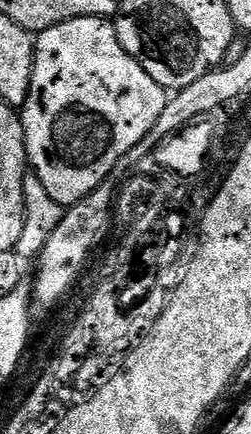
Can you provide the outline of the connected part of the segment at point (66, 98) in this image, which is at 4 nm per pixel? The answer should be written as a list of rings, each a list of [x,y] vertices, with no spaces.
[[[80,18],[79,20],[67,20],[63,24],[55,24],[55,28],[47,28],[47,32],[36,35],[31,88],[25,105],[19,110],[21,127],[25,133],[25,153],[28,165],[35,171],[52,200],[57,201],[61,207],[72,207],[105,185],[105,179],[109,177],[115,164],[119,160],[123,160],[123,156],[127,156],[127,152],[131,152],[131,148],[135,148],[135,144],[139,144],[139,140],[143,140],[147,136],[147,132],[153,130],[153,126],[165,108],[166,101],[167,92],[162,86],[155,84],[155,80],[151,80],[151,76],[147,76],[147,72],[143,72],[141,65],[125,51],[123,44],[119,44],[117,28],[112,21],[104,18]]]

